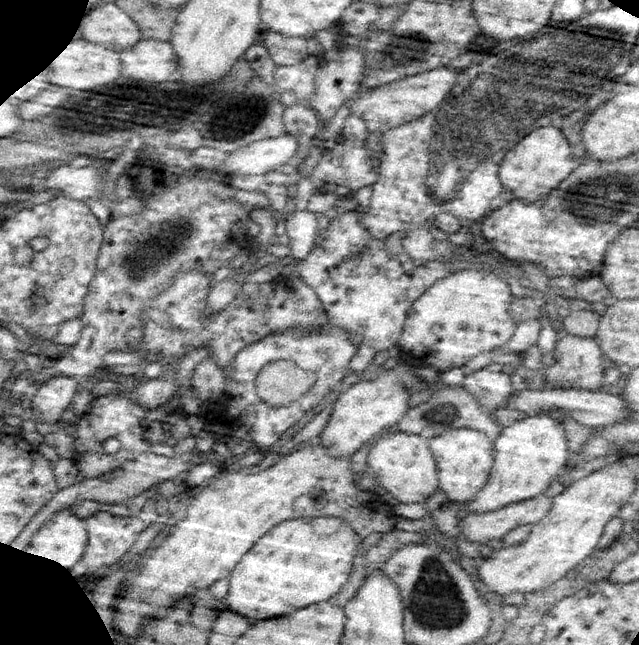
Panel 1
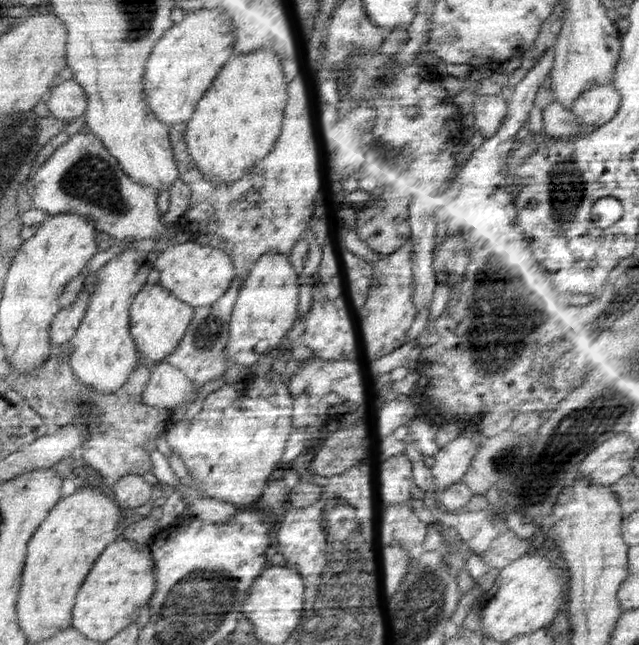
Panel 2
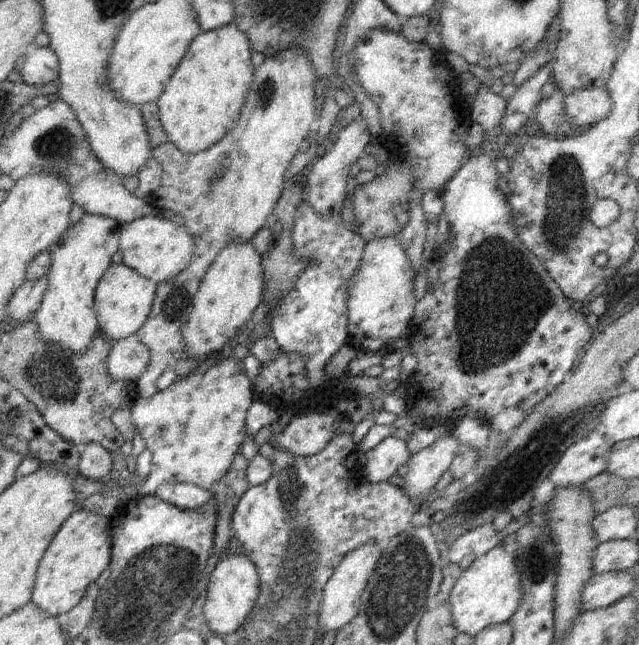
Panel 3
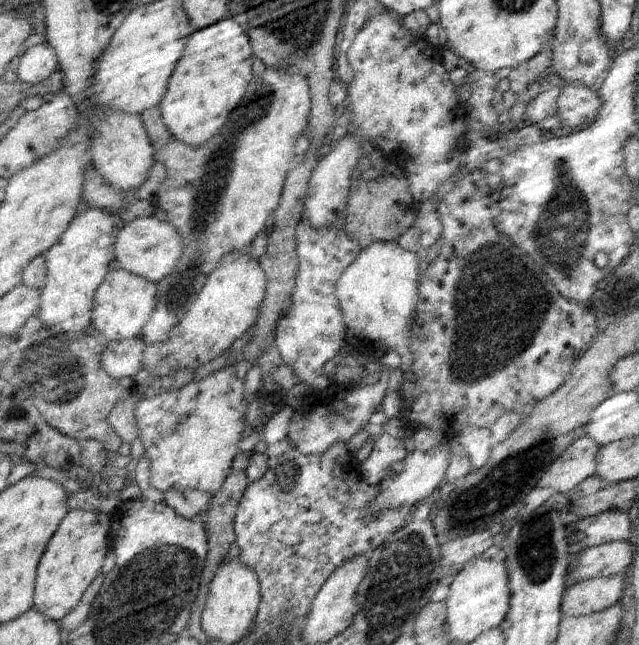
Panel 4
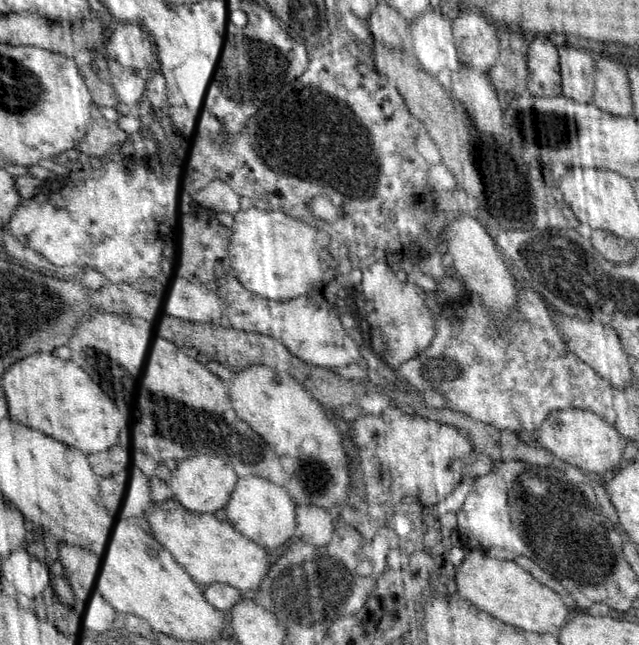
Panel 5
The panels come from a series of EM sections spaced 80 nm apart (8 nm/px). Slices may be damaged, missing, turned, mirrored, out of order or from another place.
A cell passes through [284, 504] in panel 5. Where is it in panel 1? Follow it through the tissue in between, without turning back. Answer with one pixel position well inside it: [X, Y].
[463, 456]

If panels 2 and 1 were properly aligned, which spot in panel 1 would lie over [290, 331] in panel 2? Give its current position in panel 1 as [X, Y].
[368, 369]

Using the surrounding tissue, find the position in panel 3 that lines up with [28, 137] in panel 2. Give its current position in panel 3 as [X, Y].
[4, 105]

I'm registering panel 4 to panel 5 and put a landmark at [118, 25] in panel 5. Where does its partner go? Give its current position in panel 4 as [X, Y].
[589, 90]

